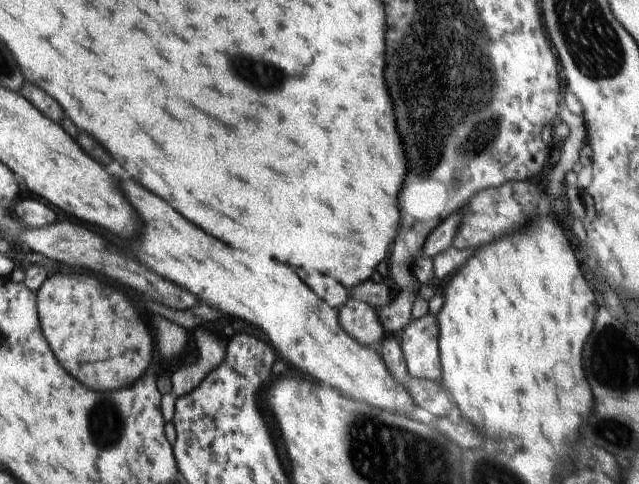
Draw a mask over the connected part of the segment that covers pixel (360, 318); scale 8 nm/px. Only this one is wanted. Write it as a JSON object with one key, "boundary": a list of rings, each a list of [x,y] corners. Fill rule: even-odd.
{"boundary":[[[350,297],[338,311],[340,325],[364,345],[378,345],[384,339],[384,327],[376,315],[376,308],[356,297]]]}

